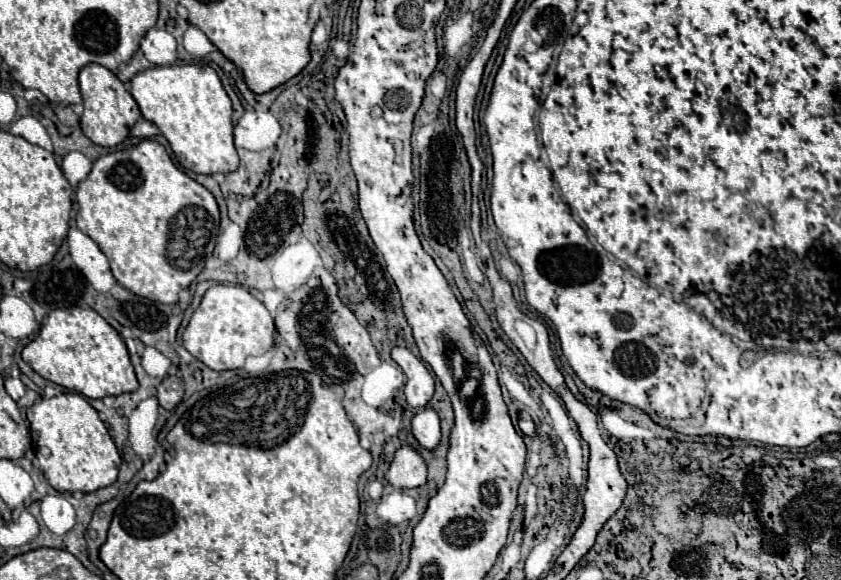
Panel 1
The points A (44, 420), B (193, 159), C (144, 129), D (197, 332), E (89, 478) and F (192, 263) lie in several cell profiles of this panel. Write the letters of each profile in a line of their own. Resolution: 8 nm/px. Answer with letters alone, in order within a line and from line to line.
A E
B
C
D
F

